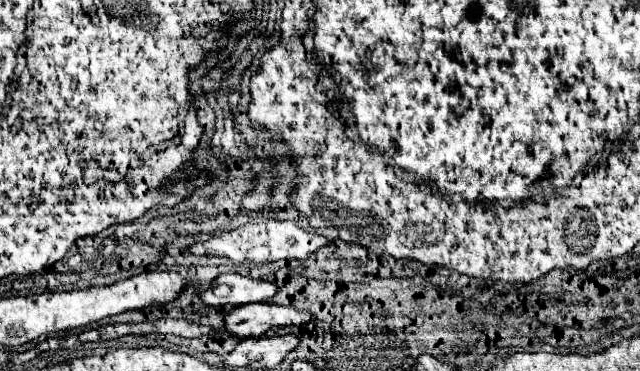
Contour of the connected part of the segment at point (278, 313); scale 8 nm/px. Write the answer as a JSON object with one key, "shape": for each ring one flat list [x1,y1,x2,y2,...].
{"shape":[[254,303,242,305,226,315,226,329,238,337,260,337,274,327,298,327,310,323,314,317,310,311,292,307]]}

